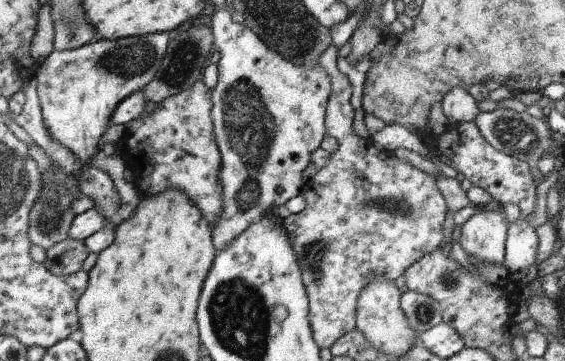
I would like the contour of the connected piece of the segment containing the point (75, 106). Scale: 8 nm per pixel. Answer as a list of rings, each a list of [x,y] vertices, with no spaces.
[[[159,32],[111,41],[96,39],[75,49],[52,50],[49,55],[45,56],[44,60],[38,63],[33,74],[36,84],[35,91],[41,108],[41,117],[50,136],[56,142],[71,150],[82,164],[90,167],[89,158],[91,154],[100,153],[96,148],[96,143],[108,127],[107,120],[110,118],[114,107],[123,98],[134,91],[140,90],[154,78],[169,38],[170,33]]]

